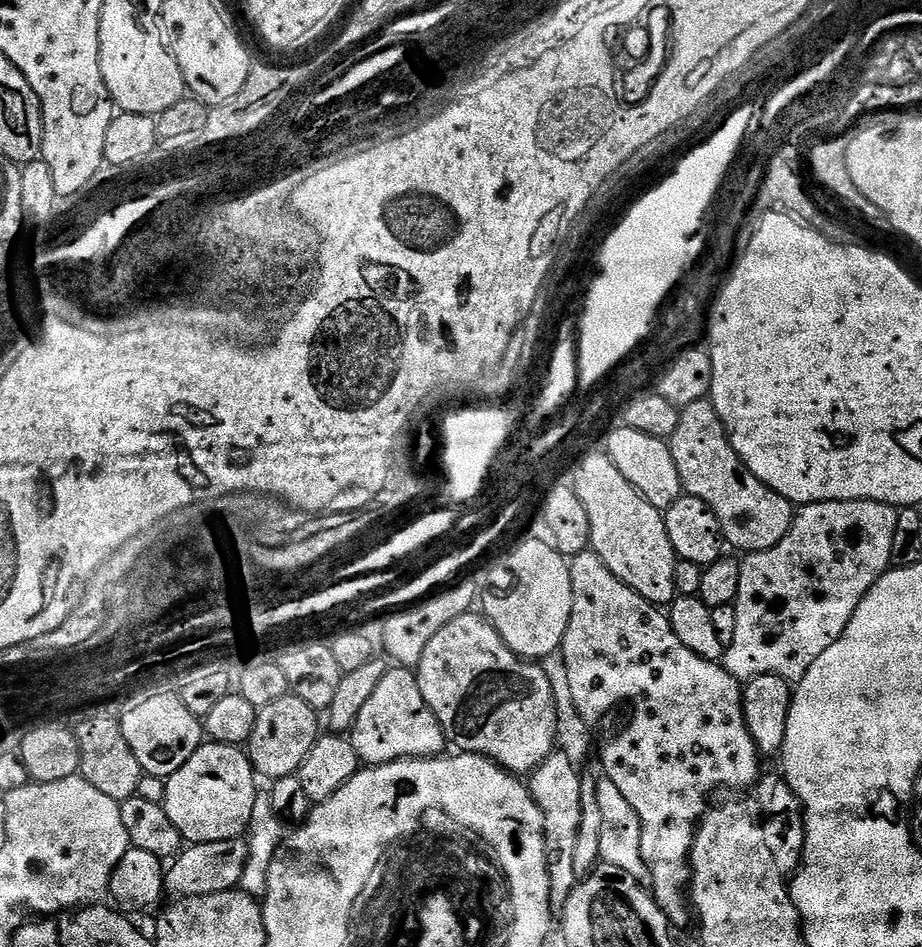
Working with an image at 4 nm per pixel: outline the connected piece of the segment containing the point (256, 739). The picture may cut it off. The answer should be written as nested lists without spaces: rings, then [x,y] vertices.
[[[291,694],[278,698],[278,702],[270,702],[270,706],[259,709],[256,713],[252,737],[247,742],[246,751],[257,777],[271,782],[278,778],[286,778],[299,773],[302,762],[306,762],[306,754],[310,754],[310,746],[314,746],[316,737],[321,735],[321,717],[302,698]]]

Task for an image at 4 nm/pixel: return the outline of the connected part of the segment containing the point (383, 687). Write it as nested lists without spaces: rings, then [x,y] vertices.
[[[399,666],[389,667],[388,673],[375,687],[374,694],[367,699],[366,706],[359,711],[357,720],[353,723],[350,739],[358,758],[368,766],[389,764],[395,760],[426,760],[433,756],[443,756],[447,749],[444,747],[449,747],[450,744],[434,710],[430,710],[430,706],[426,706],[426,698],[422,698],[415,671]]]

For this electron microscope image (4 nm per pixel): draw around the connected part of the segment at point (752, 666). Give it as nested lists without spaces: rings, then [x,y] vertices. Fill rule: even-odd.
[[[835,500],[834,502],[803,505],[793,515],[790,530],[786,534],[786,538],[782,538],[782,542],[778,542],[778,546],[761,552],[749,552],[743,557],[740,565],[742,582],[738,584],[738,598],[735,602],[737,621],[734,640],[724,650],[722,661],[724,669],[734,679],[741,682],[749,682],[756,676],[762,675],[778,675],[789,682],[799,682],[806,674],[806,670],[810,670],[810,666],[814,666],[814,662],[818,662],[819,656],[826,654],[826,650],[830,650],[830,646],[834,646],[834,642],[838,642],[838,638],[842,638],[850,618],[854,618],[854,610],[858,610],[858,602],[862,602],[862,598],[866,598],[866,594],[872,589],[874,582],[878,582],[878,578],[882,578],[884,573],[893,567],[894,530],[898,530],[898,511],[890,504],[873,500]]]

